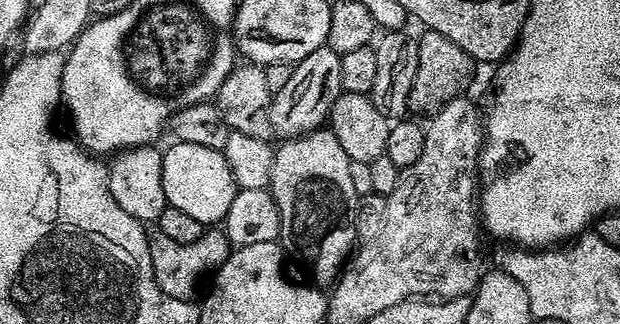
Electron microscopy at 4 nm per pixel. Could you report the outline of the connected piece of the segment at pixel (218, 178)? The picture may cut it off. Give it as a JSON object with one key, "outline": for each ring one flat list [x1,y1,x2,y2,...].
{"outline":[[180,141,174,144,169,152,166,150,161,156,166,204,175,209,183,209,183,213,195,217,195,221,200,223,220,224,227,209,231,209,231,201,235,201,239,190,224,154,203,145,191,145]]}

